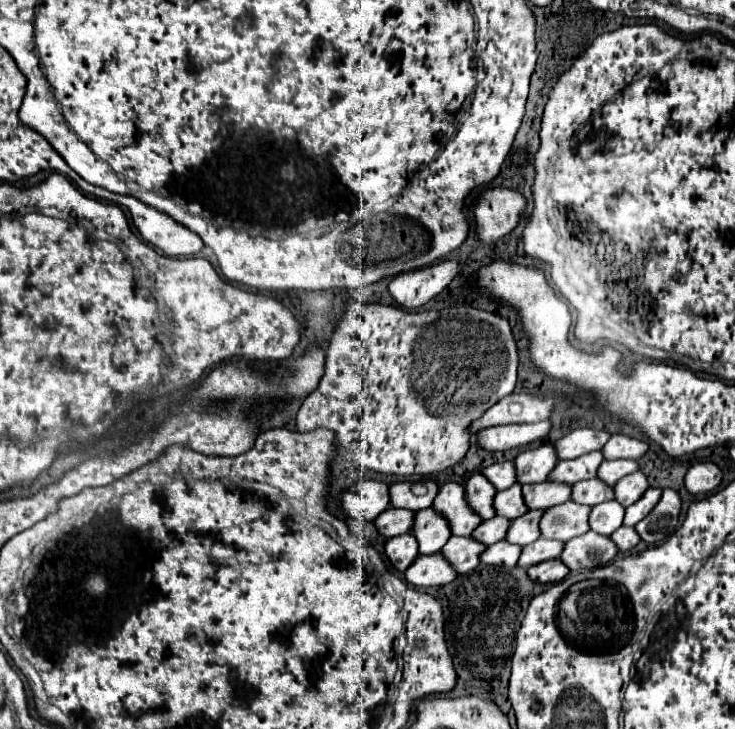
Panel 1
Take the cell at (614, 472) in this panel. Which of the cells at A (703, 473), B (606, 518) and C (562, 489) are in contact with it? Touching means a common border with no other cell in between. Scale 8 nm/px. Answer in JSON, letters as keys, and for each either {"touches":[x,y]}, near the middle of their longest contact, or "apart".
{"A":"apart","B":"apart","C":"apart"}

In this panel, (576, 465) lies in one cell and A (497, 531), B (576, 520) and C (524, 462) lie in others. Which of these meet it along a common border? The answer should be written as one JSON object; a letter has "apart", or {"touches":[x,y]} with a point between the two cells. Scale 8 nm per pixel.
{"A":"apart","B":"apart","C":{"touches":[552,469]}}

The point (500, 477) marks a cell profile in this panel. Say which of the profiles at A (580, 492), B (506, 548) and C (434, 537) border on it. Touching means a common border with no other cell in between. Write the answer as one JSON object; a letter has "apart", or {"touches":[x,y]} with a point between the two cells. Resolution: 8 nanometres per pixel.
{"A":"apart","B":"apart","C":"apart"}

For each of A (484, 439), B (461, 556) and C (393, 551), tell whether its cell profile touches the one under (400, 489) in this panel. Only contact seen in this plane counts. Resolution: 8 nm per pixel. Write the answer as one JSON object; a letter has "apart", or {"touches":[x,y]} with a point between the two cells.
{"A":"apart","B":"apart","C":"apart"}

